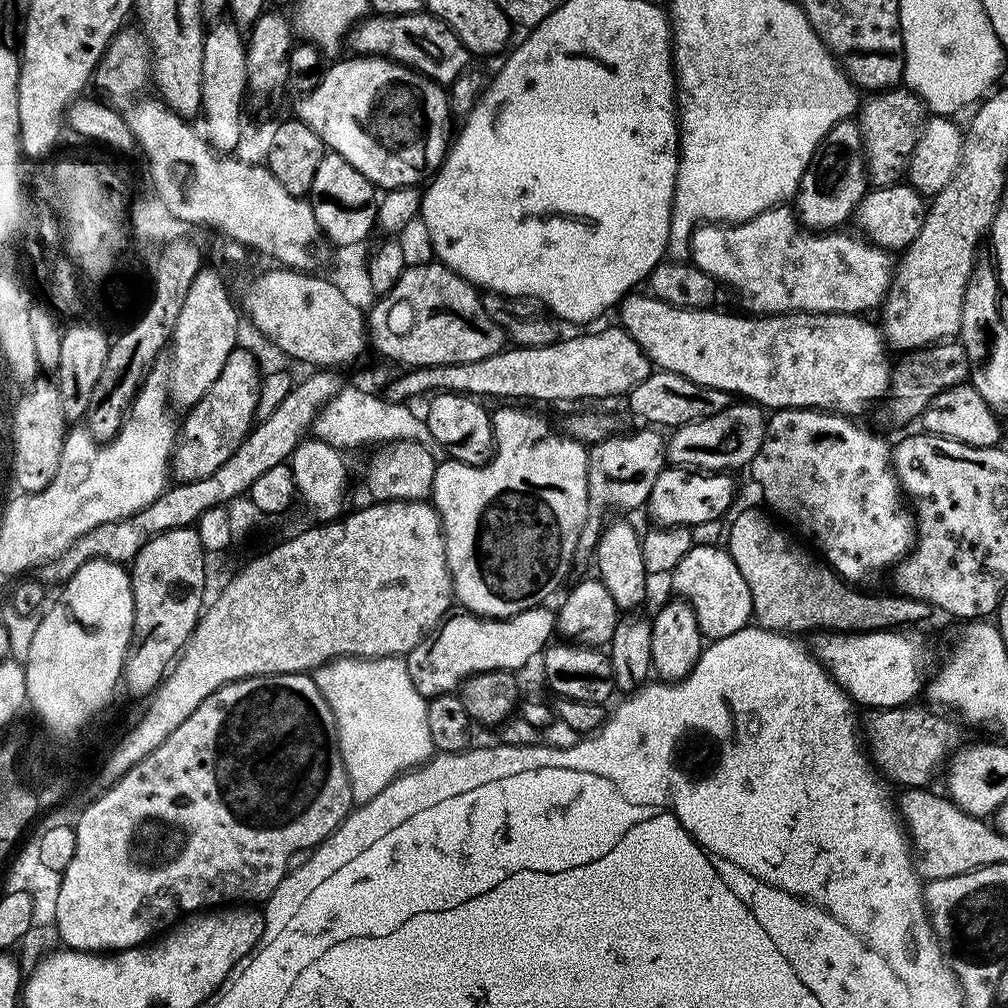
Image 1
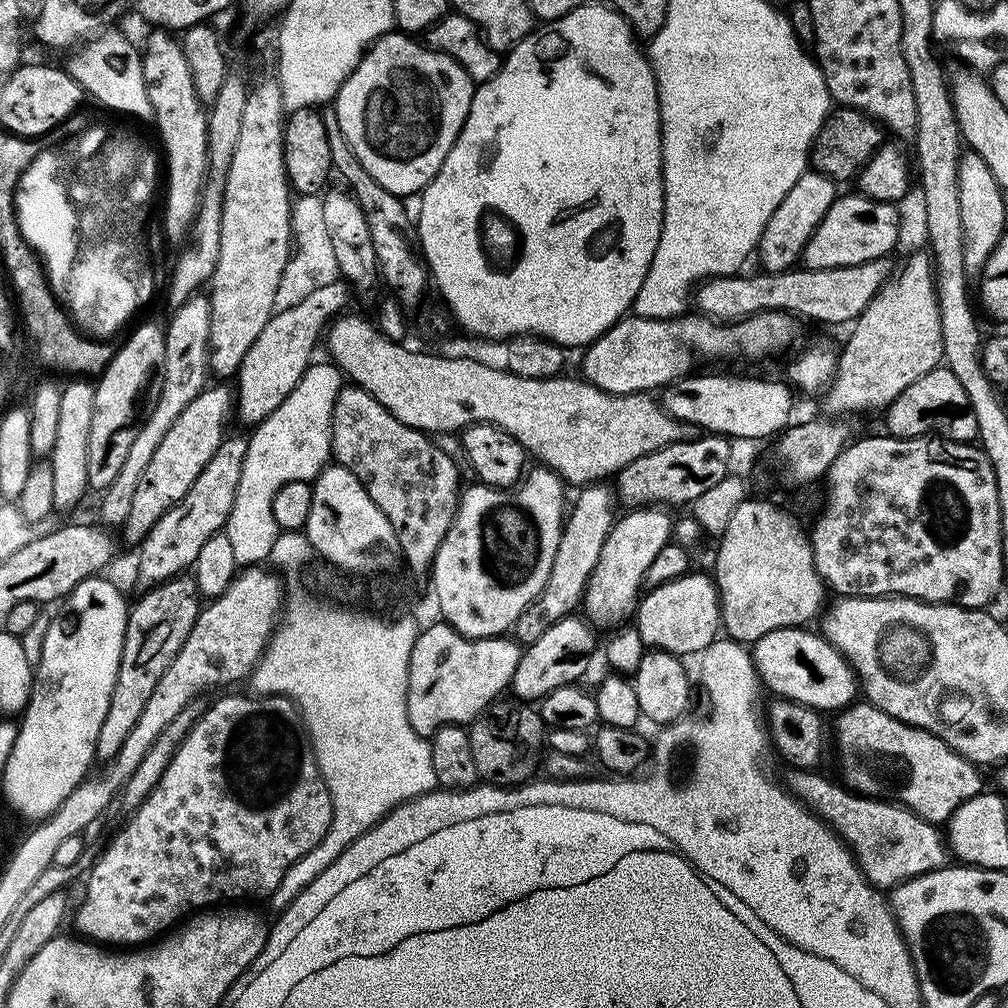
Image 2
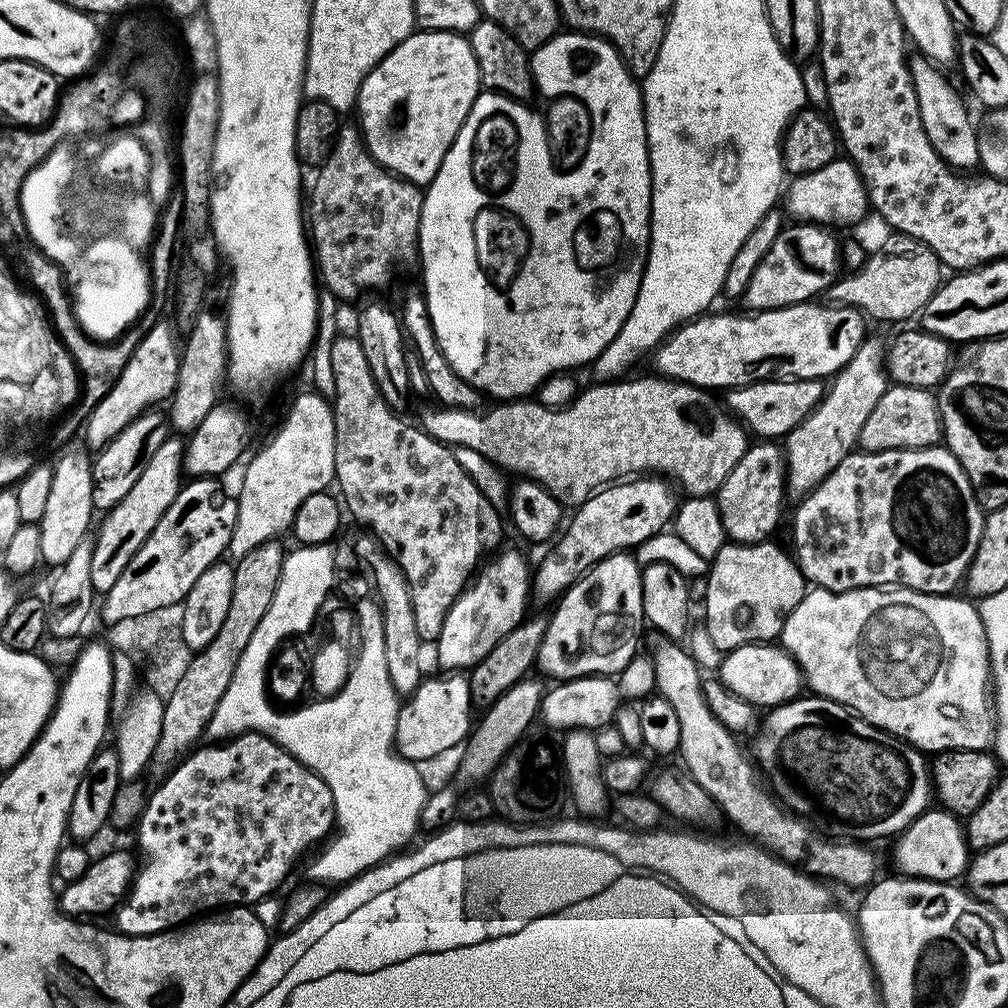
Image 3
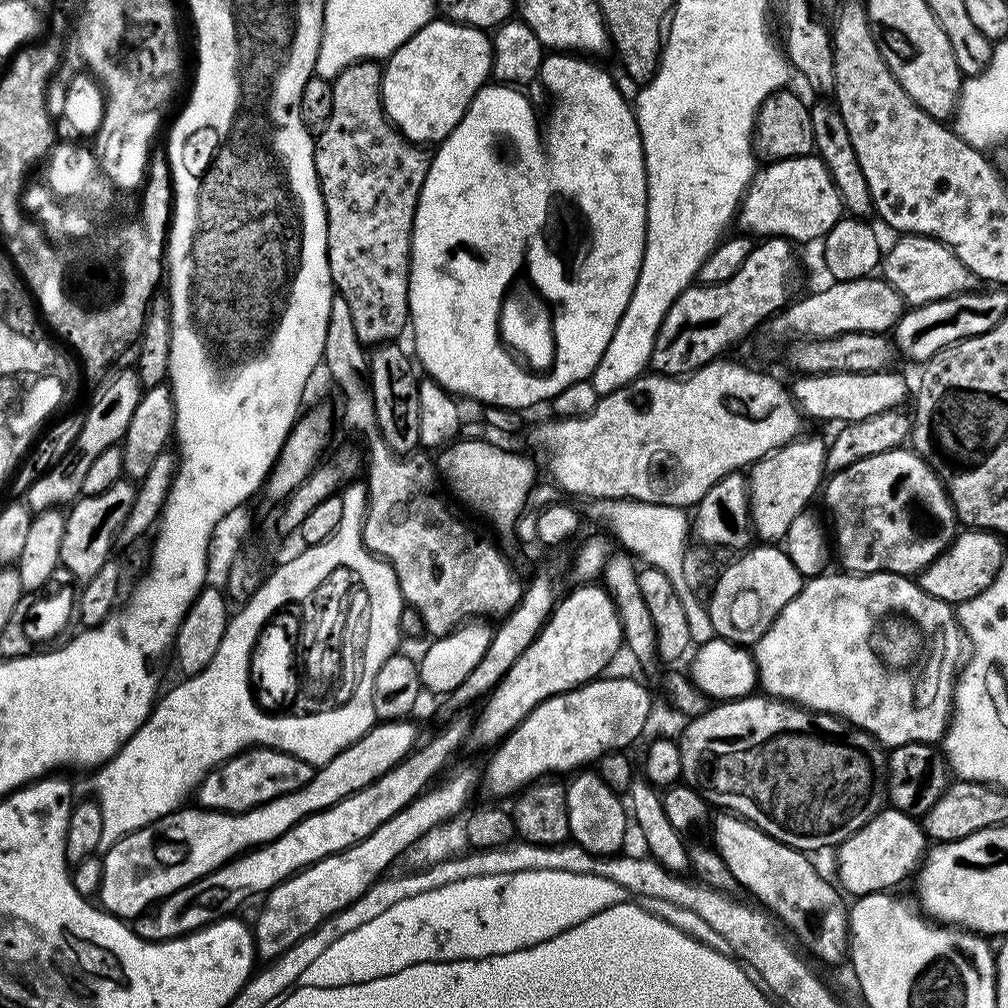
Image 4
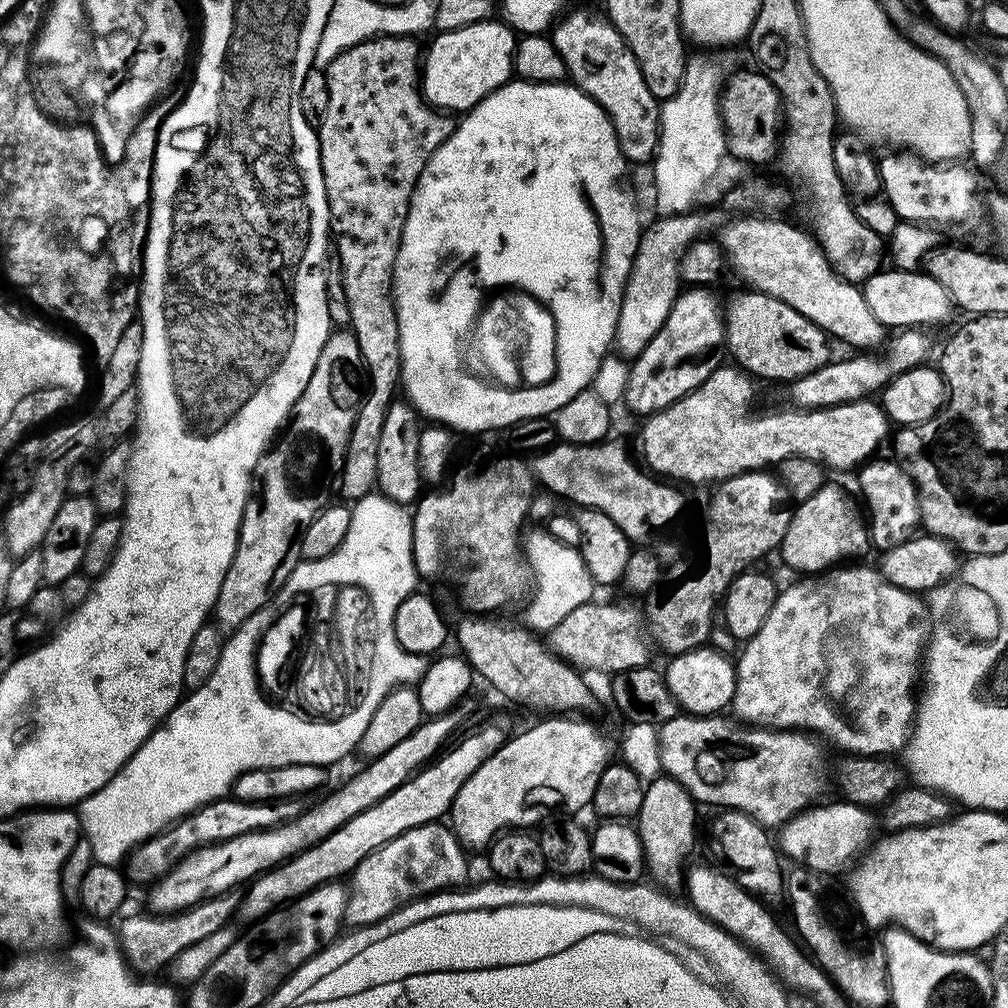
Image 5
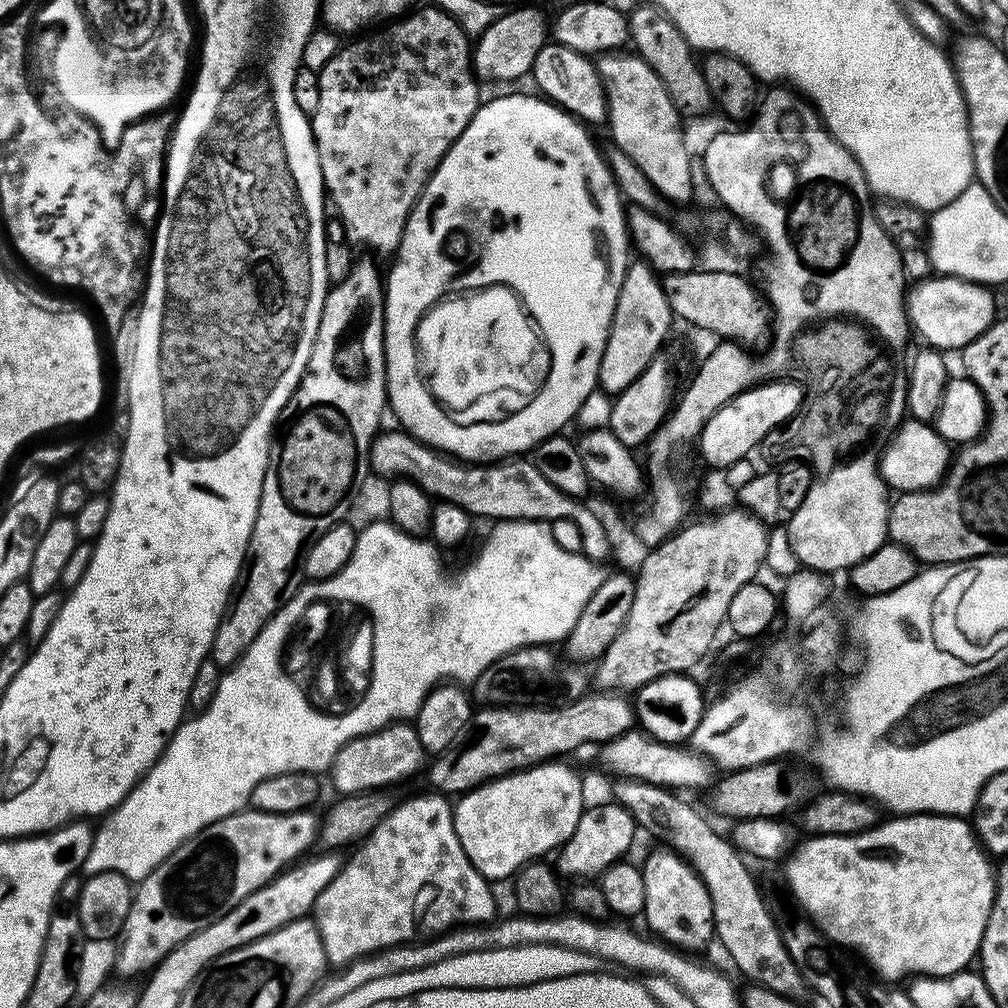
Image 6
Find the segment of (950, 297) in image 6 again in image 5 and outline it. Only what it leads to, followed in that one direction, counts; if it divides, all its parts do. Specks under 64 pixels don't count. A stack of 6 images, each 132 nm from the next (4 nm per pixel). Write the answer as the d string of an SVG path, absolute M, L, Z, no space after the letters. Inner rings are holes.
M881 270L871 278L863 281L862 291L866 305L878 322L888 330L907 330L928 326L924 324L940 324L948 320L954 313L952 299L948 291L938 281L928 275L927 271Z

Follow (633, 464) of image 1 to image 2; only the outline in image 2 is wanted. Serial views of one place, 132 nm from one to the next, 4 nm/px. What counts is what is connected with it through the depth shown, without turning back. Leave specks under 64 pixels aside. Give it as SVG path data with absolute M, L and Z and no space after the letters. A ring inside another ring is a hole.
M604 482L583 485L576 496L576 505L571 505L567 513L564 530L558 542L558 554L554 554L554 566L550 570L550 578L540 592L540 597L523 612L514 625L514 636L521 645L527 646L538 642L554 622L564 616L573 615L581 607L584 591L588 585L590 574L598 566L598 558L602 554L602 546L610 534L617 515L618 500Z

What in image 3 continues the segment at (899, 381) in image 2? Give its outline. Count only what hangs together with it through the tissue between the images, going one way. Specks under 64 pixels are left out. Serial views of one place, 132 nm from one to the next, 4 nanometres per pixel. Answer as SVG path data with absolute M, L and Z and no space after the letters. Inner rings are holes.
M871 338L865 339L860 349L836 373L816 409L787 433L786 488L789 493L807 494L817 488L857 447L862 426L866 426L866 418L870 418L870 410L878 406L878 398L882 398L890 386L885 360L885 345Z

